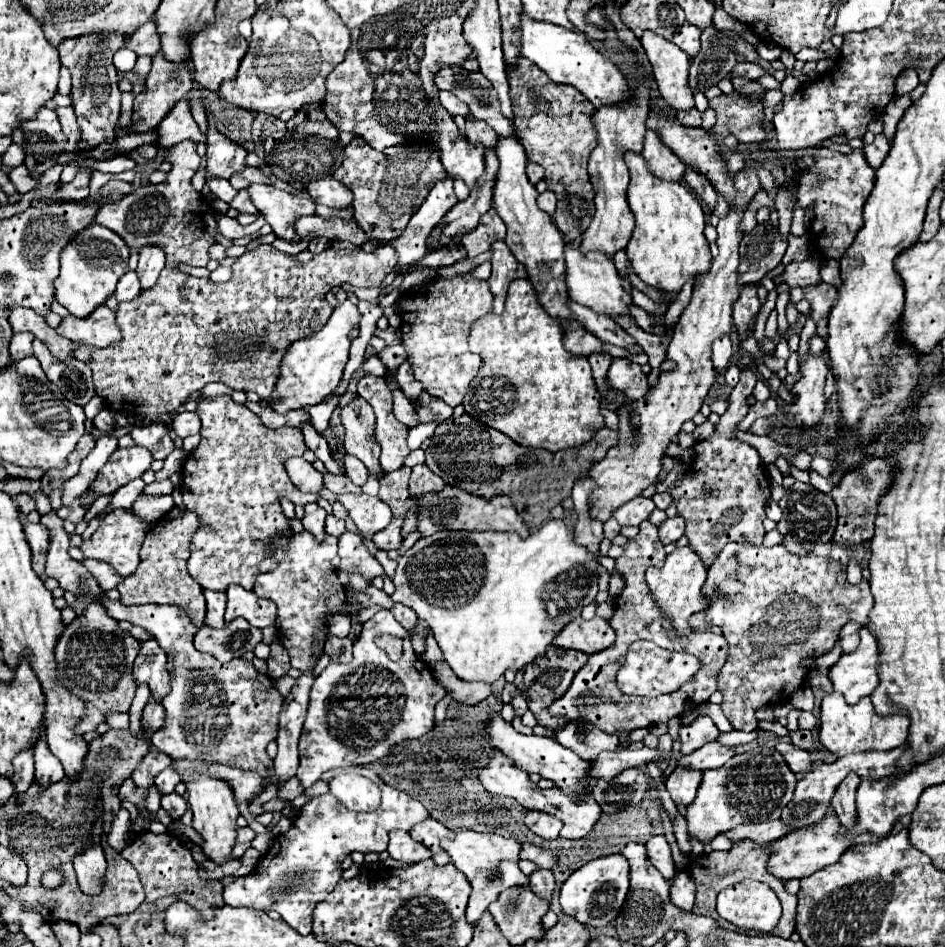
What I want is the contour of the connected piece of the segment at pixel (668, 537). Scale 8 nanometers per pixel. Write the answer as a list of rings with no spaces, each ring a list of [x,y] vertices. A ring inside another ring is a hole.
[[[673,517],[673,519],[667,519],[661,527],[659,527],[659,537],[661,537],[661,541],[665,543],[665,545],[669,545],[669,543],[675,543],[681,535],[683,535],[683,531],[685,531],[685,521],[683,521],[683,517]]]

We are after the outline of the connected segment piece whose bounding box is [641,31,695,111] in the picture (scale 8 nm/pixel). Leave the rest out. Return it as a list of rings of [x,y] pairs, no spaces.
[[[645,31],[641,37],[641,45],[649,63],[653,67],[653,75],[659,87],[661,97],[673,109],[689,111],[695,107],[693,91],[689,87],[689,57],[687,53],[679,51],[675,43]]]

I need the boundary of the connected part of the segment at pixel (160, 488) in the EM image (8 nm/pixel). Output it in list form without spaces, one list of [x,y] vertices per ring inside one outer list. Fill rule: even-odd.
[[[171,479],[151,483],[151,495],[169,495],[169,493],[173,493],[173,489],[175,489],[175,487],[173,487]]]

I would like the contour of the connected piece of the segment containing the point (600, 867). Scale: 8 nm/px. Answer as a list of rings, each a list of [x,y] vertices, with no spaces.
[[[609,855],[609,857],[599,857],[589,863],[585,863],[581,869],[571,873],[571,877],[563,883],[561,887],[561,909],[565,915],[571,915],[575,921],[579,921],[585,927],[605,927],[609,925],[629,891],[629,879],[627,879],[627,859],[623,855]]]

